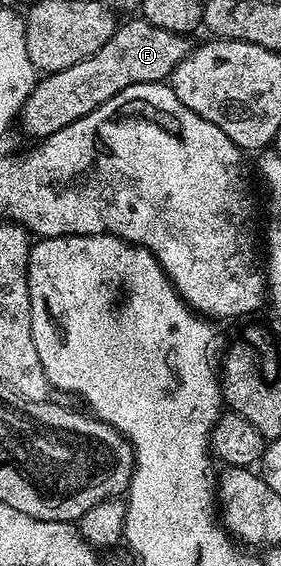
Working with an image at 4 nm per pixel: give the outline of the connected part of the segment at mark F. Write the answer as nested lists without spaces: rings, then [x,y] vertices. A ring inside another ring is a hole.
[[[131,17],[127,20],[129,20],[128,23],[120,22],[116,26],[113,38],[105,45],[101,45],[101,49],[97,49],[97,53],[85,57],[85,61],[77,61],[77,65],[69,65],[69,69],[44,74],[36,82],[18,117],[18,122],[23,123],[24,129],[29,134],[36,135],[36,140],[42,141],[48,135],[65,129],[65,125],[93,113],[93,109],[105,105],[105,101],[117,97],[117,93],[121,93],[121,89],[129,89],[129,85],[162,82],[170,78],[177,65],[193,48],[188,36],[175,35],[169,33],[168,30],[158,29],[156,26],[149,25],[149,21],[145,21],[141,17]]]

